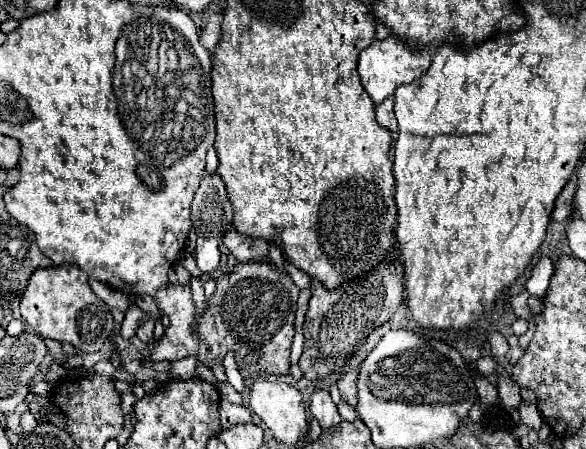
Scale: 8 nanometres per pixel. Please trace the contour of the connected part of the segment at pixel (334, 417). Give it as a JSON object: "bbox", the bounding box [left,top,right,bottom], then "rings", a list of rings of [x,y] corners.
{"bbox":[310,388,342,430],"rings":[[[316,388],[310,396],[310,414],[320,422],[322,430],[334,428],[342,422],[336,404],[330,398],[330,392],[326,388]]]}

